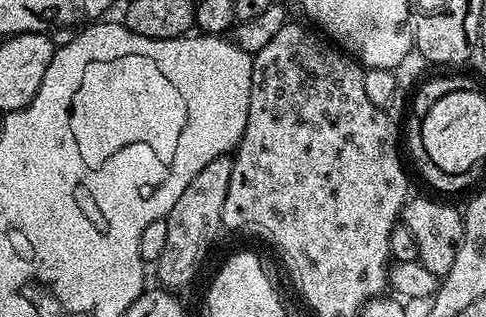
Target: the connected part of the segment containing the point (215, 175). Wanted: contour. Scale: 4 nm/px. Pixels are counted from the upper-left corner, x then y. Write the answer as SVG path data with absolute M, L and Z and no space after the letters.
M229 155L212 158L192 182L180 194L176 206L166 215L168 222L168 239L164 245L164 254L156 262L158 268L157 283L167 290L186 288L194 280L194 271L198 263L210 252L218 232L223 231L222 215L224 214L224 198L228 198L228 182L232 178L233 159Z

